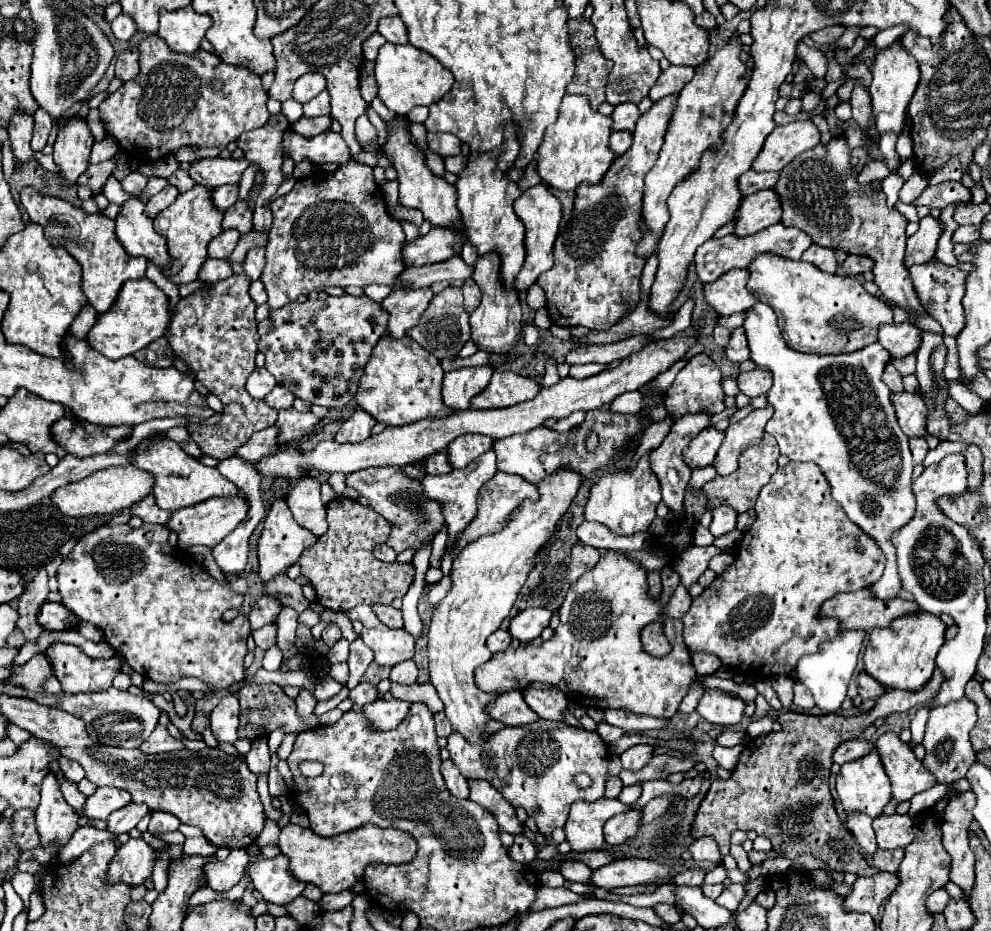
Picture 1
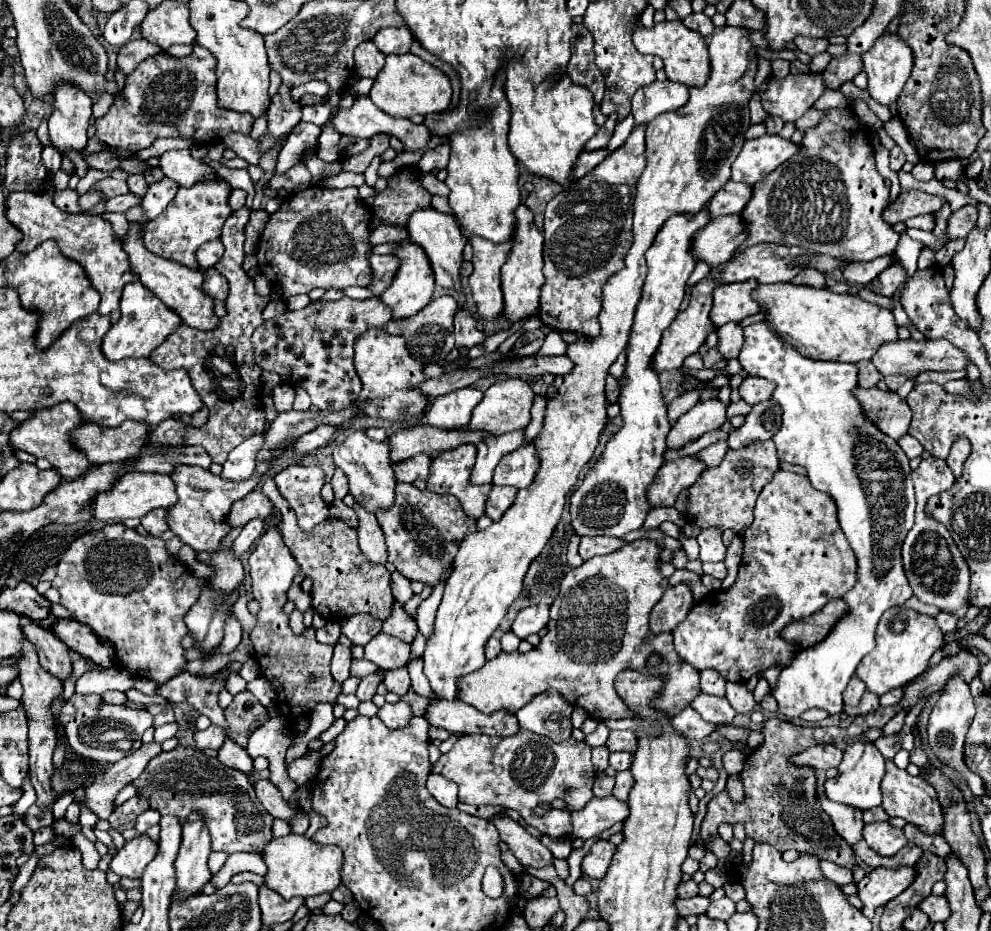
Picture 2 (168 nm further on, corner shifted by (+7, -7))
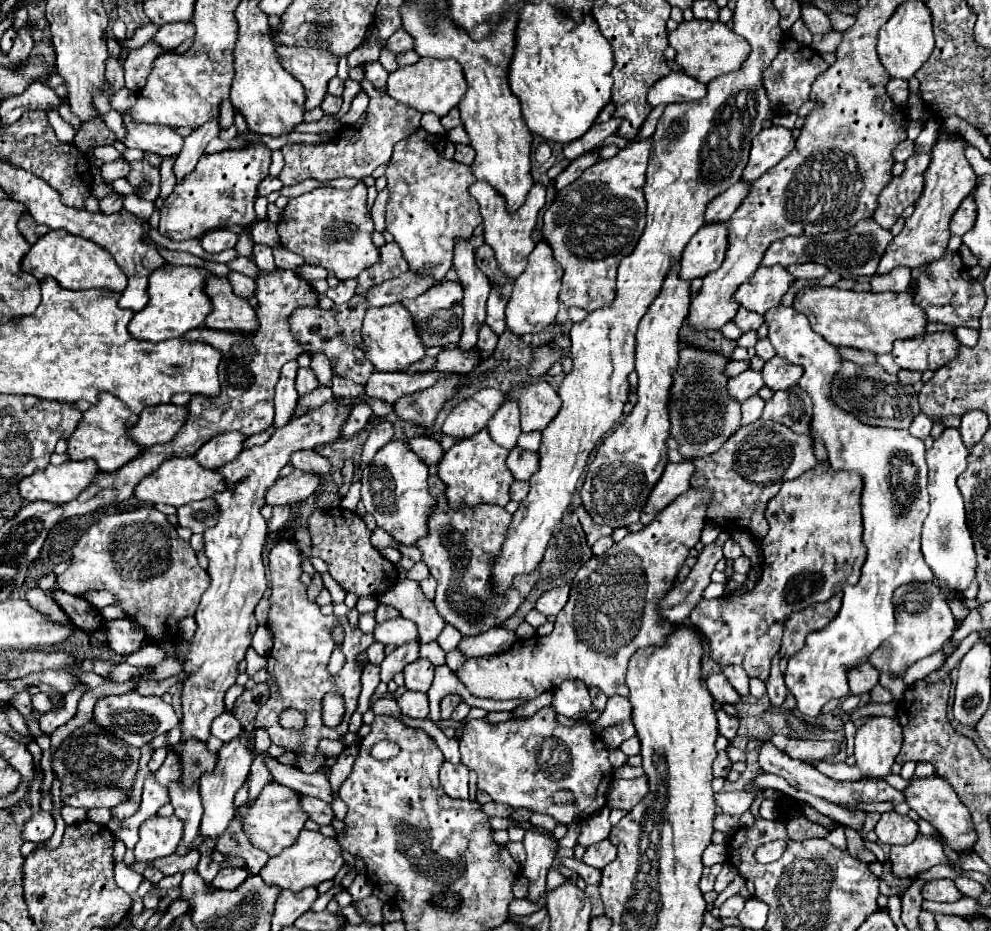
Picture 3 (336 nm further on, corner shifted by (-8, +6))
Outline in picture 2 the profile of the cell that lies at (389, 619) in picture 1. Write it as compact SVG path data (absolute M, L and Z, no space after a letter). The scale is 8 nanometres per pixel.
M396 602L396 610L382 624L382 632L384 634L396 636L396 638L400 638L404 642L412 642L416 630L418 630L416 622L402 610L402 604L398 604L398 602Z

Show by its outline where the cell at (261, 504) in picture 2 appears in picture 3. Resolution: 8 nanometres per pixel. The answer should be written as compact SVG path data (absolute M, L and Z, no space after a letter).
M295 469L291 475L281 477L275 481L275 485L267 491L267 505L293 505L309 495L313 495L319 487L319 475L317 473L303 473Z

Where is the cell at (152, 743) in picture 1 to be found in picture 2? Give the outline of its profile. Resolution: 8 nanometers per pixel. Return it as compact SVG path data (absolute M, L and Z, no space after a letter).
M150 742L150 744L142 744L136 752L128 754L126 758L122 758L120 762L112 764L108 768L108 774L94 782L92 786L86 788L86 806L96 812L96 816L100 820L108 820L108 816L112 814L112 802L116 798L116 794L134 778L138 778L138 774L142 774L142 770L146 768L146 764L158 756L162 752L160 744Z

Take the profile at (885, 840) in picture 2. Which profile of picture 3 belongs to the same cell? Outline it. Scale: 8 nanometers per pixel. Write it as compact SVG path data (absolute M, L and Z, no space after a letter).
M891 811L891 813L881 815L881 819L879 819L877 827L875 827L875 833L877 833L881 843L907 845L917 837L919 827L907 815L899 815L899 813Z

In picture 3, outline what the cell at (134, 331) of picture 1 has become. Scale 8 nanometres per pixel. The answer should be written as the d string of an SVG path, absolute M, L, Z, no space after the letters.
M165 265L151 273L149 277L149 303L143 311L135 313L129 323L129 333L143 341L167 341L179 337L191 329L205 325L205 317L211 313L213 305L205 293L205 281L211 273L203 267L173 267Z

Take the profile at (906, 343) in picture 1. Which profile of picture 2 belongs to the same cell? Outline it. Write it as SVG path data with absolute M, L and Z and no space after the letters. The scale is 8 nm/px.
M896 340L896 342L884 342L880 350L872 358L874 366L886 376L886 374L904 374L908 378L918 376L926 370L960 370L970 364L968 356L952 346L948 340Z

